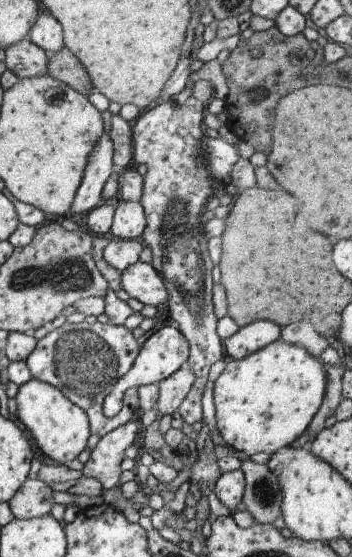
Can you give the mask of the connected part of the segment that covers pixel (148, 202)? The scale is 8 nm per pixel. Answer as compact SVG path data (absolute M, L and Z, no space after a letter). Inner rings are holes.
M190 96L181 107L176 105L172 100L167 100L141 112L132 127L132 146L134 166L145 163L148 167L139 201L146 217L143 241L151 247L151 264L166 284L166 302L171 321L179 325L178 330L189 344L190 356L187 362L195 379L178 412L185 423L193 424L202 421L203 389L211 365L223 357L223 345L216 332L218 319L211 300L211 269L214 266L207 247L209 237L200 220L213 195L213 177L202 159L207 136L201 131L201 122L204 121L207 104Z

